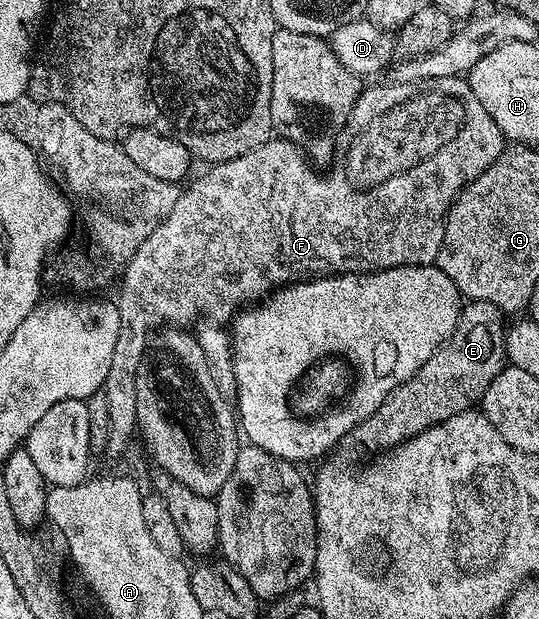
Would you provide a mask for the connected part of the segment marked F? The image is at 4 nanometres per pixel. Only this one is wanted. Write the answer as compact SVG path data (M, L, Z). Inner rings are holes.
M441 77L440 79L426 79L425 81L417 81L416 83L396 83L388 81L384 87L371 87L360 90L359 100L353 105L351 116L347 118L347 125L341 132L341 150L336 154L333 162L330 164L328 175L322 175L322 170L316 169L311 160L303 154L303 151L295 143L290 143L288 139L272 137L263 143L257 149L253 149L249 153L245 153L241 157L233 157L233 161L225 161L224 163L216 163L206 168L207 172L192 185L188 191L182 190L177 197L177 205L173 205L173 209L169 209L169 217L165 217L165 221L161 221L161 225L157 225L157 229L153 229L153 233L149 233L149 237L145 237L145 241L141 241L141 245L132 253L130 259L127 260L123 271L123 284L119 287L119 296L117 302L119 305L119 316L121 317L121 329L117 329L117 345L113 349L113 362L109 364L109 377L105 377L103 382L103 392L109 401L109 421L111 422L109 429L109 445L106 449L106 454L112 457L118 457L132 446L131 438L136 438L139 422L137 421L137 369L141 365L141 357L147 348L147 341L152 334L159 330L160 327L174 325L184 329L190 328L202 316L202 311L206 318L212 323L226 324L228 321L234 320L240 310L248 305L254 304L256 301L262 301L271 294L272 291L280 287L288 287L290 283L301 283L316 277L326 277L328 275L358 275L360 273L370 273L373 271L384 271L385 269L393 269L394 267L430 267L438 260L441 249L443 248L443 238L445 237L445 225L447 224L447 214L451 212L451 204L455 198L462 193L463 188L474 181L481 173L485 173L485 169L489 169L489 165L493 165L493 161L497 161L497 157L501 157L501 153L505 150L505 140L501 129L497 129L497 121L493 121L493 117L489 117L489 113L485 113L485 108L482 107L481 101L477 101L477 97L473 97L473 89L467 84L466 78L463 77Z

